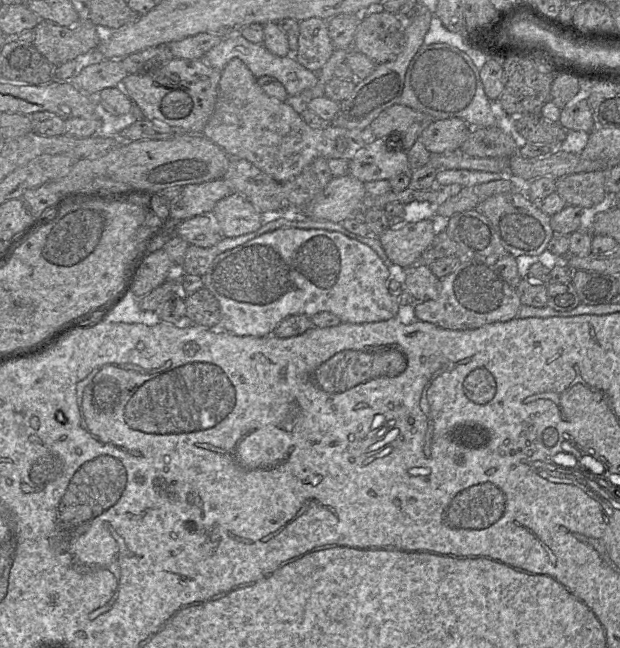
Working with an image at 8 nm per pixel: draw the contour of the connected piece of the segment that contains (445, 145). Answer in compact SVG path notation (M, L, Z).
M460 118L433 120L423 130L420 140L431 154L460 151L470 126Z

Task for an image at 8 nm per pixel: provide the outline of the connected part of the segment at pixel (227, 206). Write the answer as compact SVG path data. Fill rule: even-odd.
M235 192L217 202L210 216L221 235L227 238L255 232L264 223L264 216Z

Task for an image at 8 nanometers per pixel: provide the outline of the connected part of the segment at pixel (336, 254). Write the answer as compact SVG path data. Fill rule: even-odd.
M278 229L262 234L242 245L218 254L208 271L201 276L204 287L218 300L221 308L222 323L220 329L238 336L272 335L278 324L290 316L306 315L312 317L319 312L330 312L338 316L342 322L369 323L395 318L399 310L399 295L402 284L390 275L388 267L377 253L368 245L349 238L340 232L322 229Z

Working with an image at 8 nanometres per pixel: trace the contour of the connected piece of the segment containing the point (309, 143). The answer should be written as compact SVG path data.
M238 58L232 59L220 74L215 109L201 135L223 149L231 159L249 161L280 184L298 176L318 157L351 160L367 142L366 130L345 129L330 124L319 129L311 128L303 121L300 107L295 101L280 102L269 97L248 67Z

